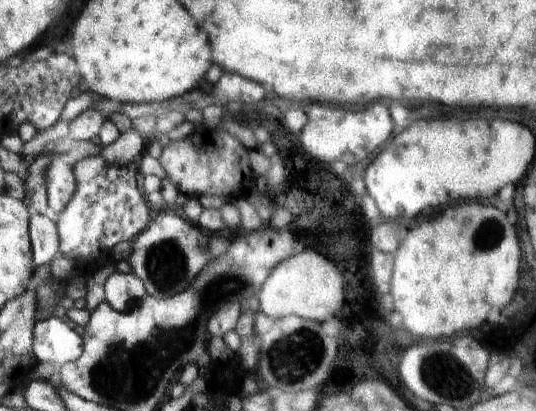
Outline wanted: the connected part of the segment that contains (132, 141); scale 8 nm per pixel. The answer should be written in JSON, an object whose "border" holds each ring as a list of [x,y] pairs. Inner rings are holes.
{"border":[[[131,130],[122,133],[113,144],[104,145],[98,156],[102,156],[108,164],[130,166],[142,157],[142,147],[143,136],[140,136],[136,130]]]}

